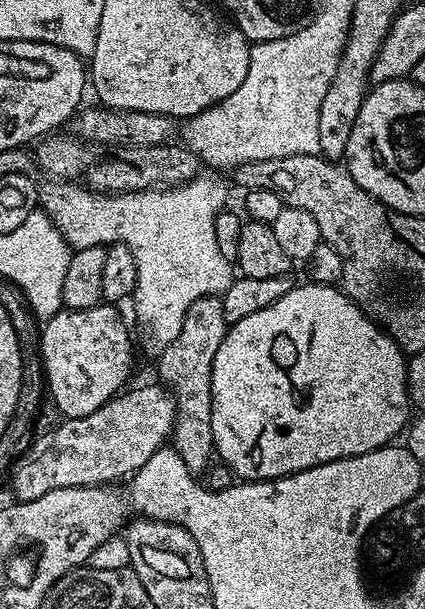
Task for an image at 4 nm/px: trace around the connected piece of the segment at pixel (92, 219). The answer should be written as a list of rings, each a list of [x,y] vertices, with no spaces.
[[[200,175],[191,181],[186,181],[183,185],[172,185],[170,187],[160,187],[158,189],[142,189],[136,193],[97,193],[93,189],[88,189],[83,183],[47,183],[51,185],[43,185],[39,190],[39,204],[43,212],[46,213],[59,229],[61,235],[67,241],[72,250],[84,249],[85,247],[97,247],[102,245],[125,245],[129,247],[129,251],[133,251],[133,259],[137,263],[137,283],[133,294],[133,302],[135,301],[135,313],[139,316],[139,321],[143,324],[143,329],[147,332],[147,345],[154,351],[161,351],[169,343],[173,343],[173,339],[177,339],[177,335],[181,331],[181,327],[185,323],[185,311],[189,311],[189,307],[193,307],[193,303],[197,303],[197,299],[202,297],[219,297],[223,292],[235,282],[237,276],[236,266],[229,259],[225,259],[225,255],[221,255],[221,251],[217,244],[217,229],[215,227],[215,216],[224,212],[227,201],[227,185],[219,177],[206,177]]]

